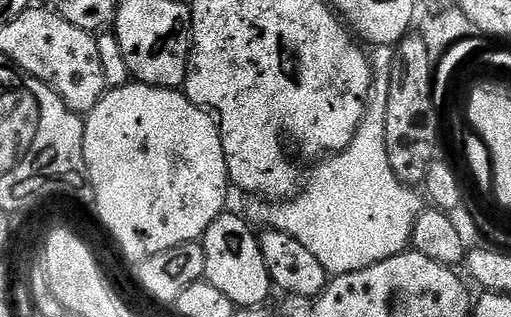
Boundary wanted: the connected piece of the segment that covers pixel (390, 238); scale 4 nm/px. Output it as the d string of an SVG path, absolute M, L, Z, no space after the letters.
M378 45L371 50L370 60L372 62L372 96L368 98L368 103L364 110L364 121L358 127L358 131L356 132L352 142L348 144L347 149L343 149L341 153L329 156L323 163L315 166L315 169L317 168L316 174L314 174L309 181L307 178L306 181L306 189L308 185L308 193L301 192L299 195L291 199L276 199L273 201L268 199L256 199L251 202L253 205L248 209L249 214L247 213L247 216L251 218L251 220L255 222L257 226L260 224L260 227L277 229L286 235L294 235L294 239L298 239L298 243L302 243L302 247L306 247L308 250L310 250L311 253L318 258L318 263L322 263L322 267L326 267L326 271L332 277L341 277L347 273L362 271L366 267L377 265L386 259L397 257L400 253L405 252L405 250L407 250L409 246L413 244L412 232L415 229L415 224L418 223L420 214L426 209L426 205L422 200L422 197L422 202L420 202L420 197L418 194L416 194L417 190L411 185L405 185L402 179L398 179L398 175L394 175L394 167L390 167L388 148L386 147L386 139L384 138L386 135L386 111L388 110L388 83L392 80L392 67L396 63L396 55L397 50L390 45Z

